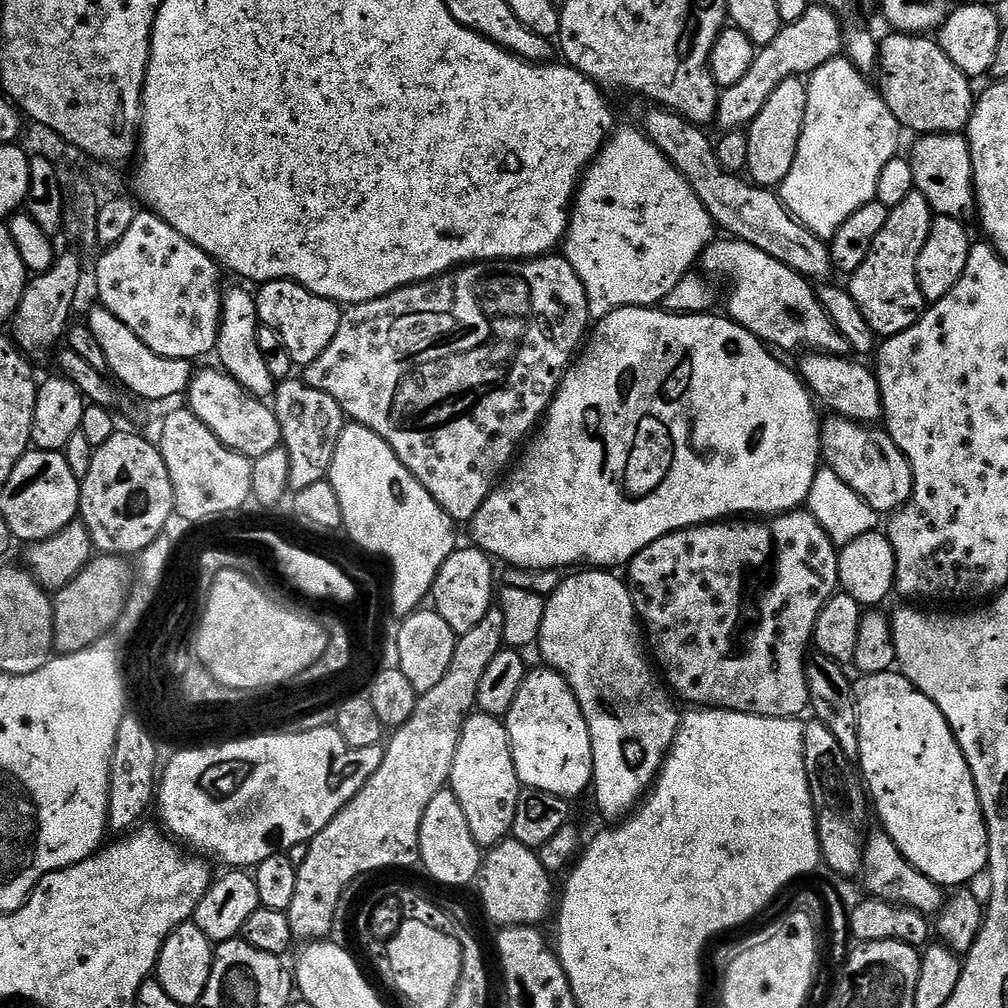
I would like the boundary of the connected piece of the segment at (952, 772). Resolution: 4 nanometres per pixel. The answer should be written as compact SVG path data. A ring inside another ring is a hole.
M893 670L874 674L873 676L864 676L863 679L855 685L856 690L856 713L858 714L858 742L860 743L860 759L858 761L858 771L866 785L866 791L870 797L871 807L880 815L883 831L888 833L889 838L898 846L898 850L912 865L915 866L926 878L930 878L936 884L943 886L948 890L956 890L961 886L967 885L967 880L972 880L976 875L983 873L988 866L988 827L984 821L984 811L978 798L976 783L972 777L970 766L958 746L955 734L952 728L946 722L942 710L926 698L912 683L907 680L899 671Z

